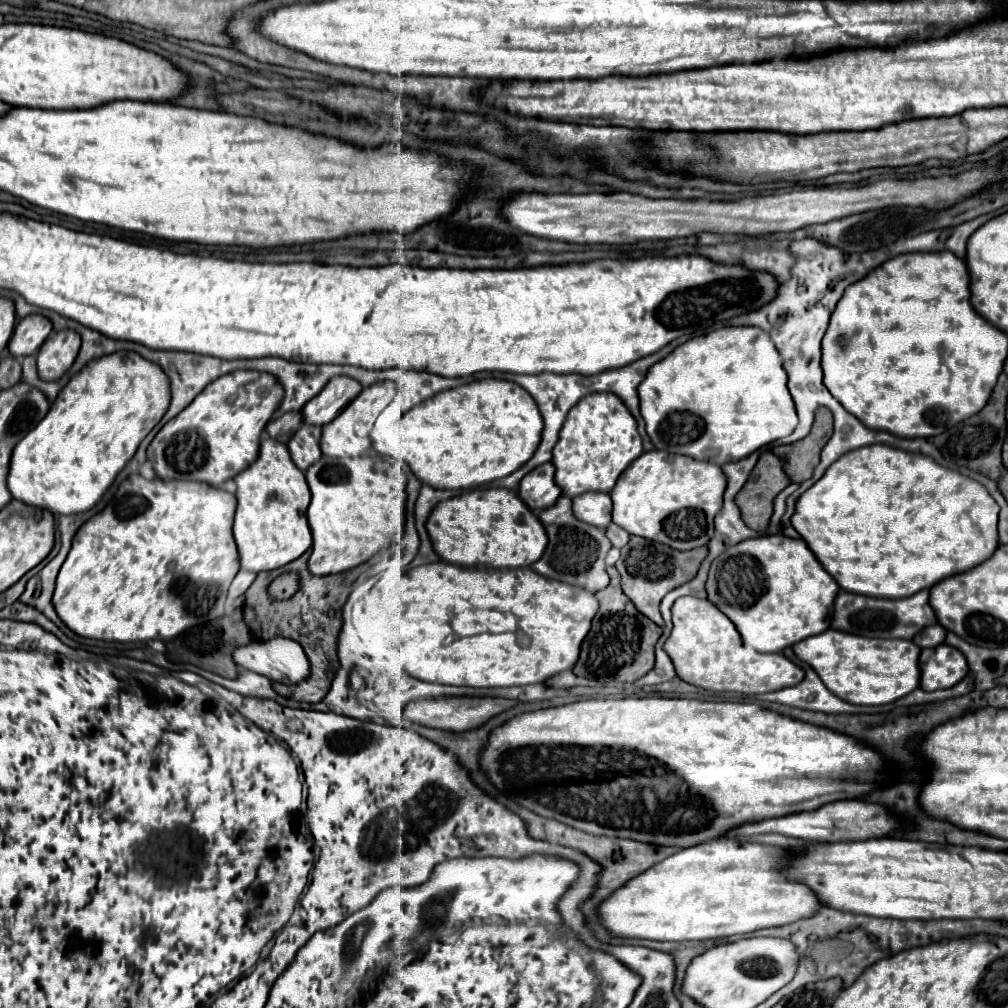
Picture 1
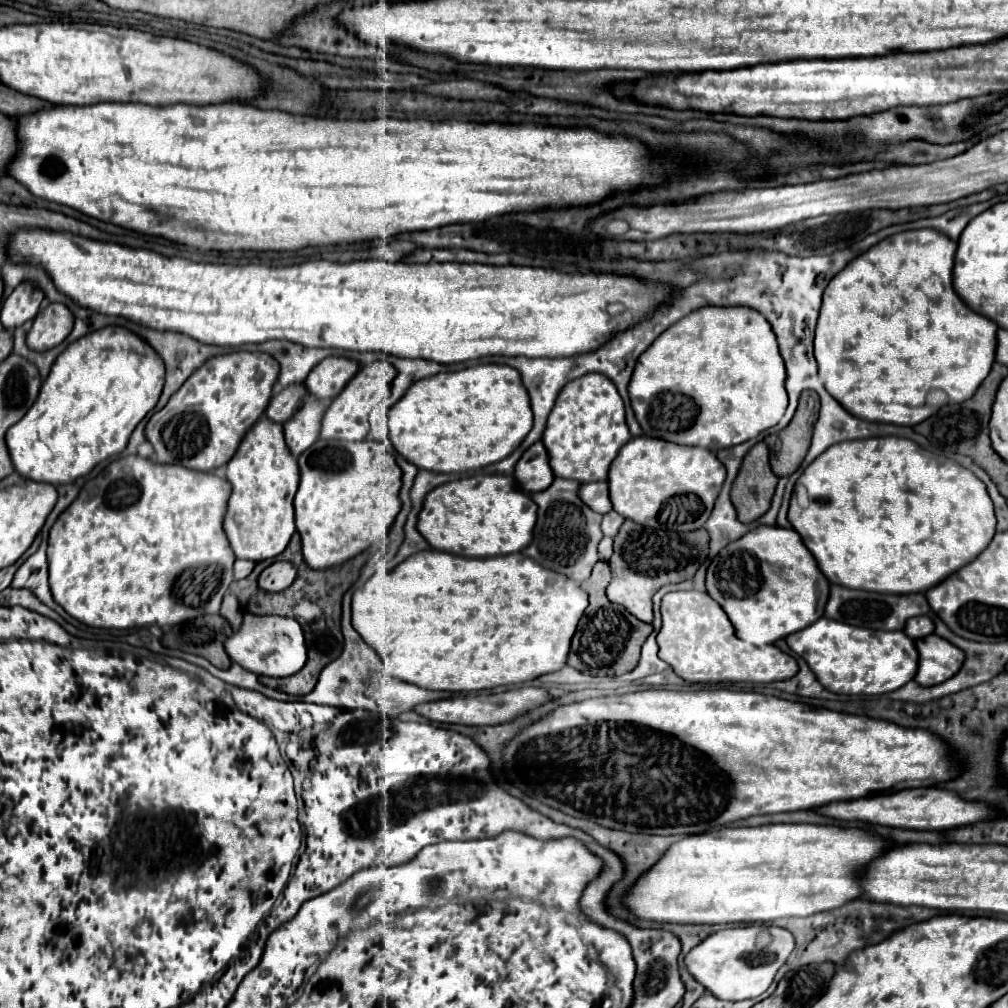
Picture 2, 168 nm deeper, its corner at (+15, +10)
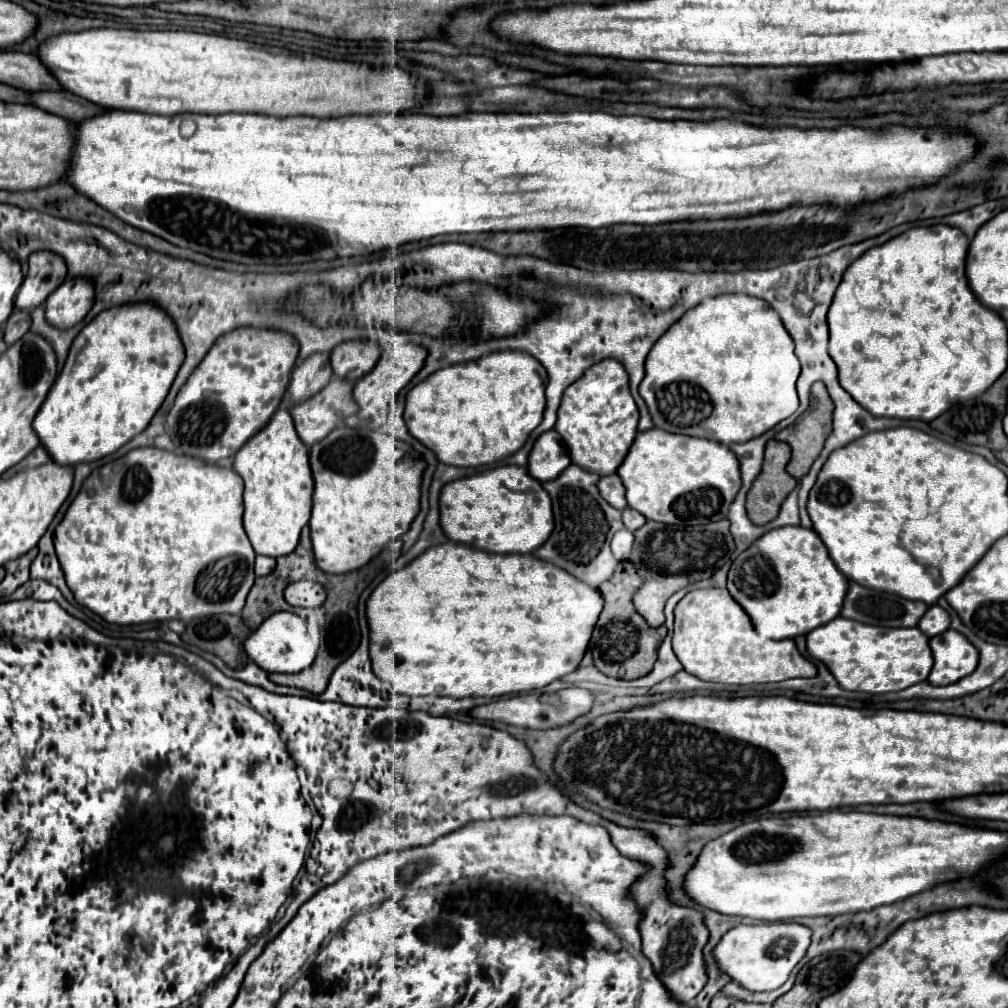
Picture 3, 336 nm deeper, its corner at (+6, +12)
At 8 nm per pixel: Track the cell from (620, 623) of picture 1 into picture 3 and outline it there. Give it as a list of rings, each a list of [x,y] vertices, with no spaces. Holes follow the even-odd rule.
[[[620,562],[614,574],[600,584],[600,592],[604,596],[604,610],[590,638],[590,652],[594,658],[594,666],[606,676],[624,678],[624,680],[646,676],[656,662],[658,644],[666,636],[666,626],[660,628],[648,626],[646,620],[632,606],[632,594],[638,590],[640,584],[642,580],[634,572],[634,564],[630,562]]]

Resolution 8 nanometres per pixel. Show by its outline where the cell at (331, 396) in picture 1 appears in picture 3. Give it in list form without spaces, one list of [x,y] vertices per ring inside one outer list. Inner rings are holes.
[[[344,342],[330,352],[330,366],[336,378],[354,382],[366,376],[380,356],[380,348],[372,342]]]

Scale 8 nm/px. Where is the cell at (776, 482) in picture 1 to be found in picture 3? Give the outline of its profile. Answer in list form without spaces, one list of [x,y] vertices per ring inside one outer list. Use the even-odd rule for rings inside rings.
[[[770,440],[766,444],[762,472],[756,476],[746,498],[748,518],[758,526],[768,524],[778,516],[780,504],[796,486],[796,480],[786,472],[788,460],[790,446],[786,442]]]

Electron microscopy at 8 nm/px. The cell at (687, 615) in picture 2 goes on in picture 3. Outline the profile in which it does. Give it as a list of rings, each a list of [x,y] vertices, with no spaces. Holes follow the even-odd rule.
[[[726,588],[688,592],[674,610],[672,648],[682,668],[706,682],[764,684],[788,678],[812,678],[816,666],[796,650],[795,638],[772,640],[756,632]]]

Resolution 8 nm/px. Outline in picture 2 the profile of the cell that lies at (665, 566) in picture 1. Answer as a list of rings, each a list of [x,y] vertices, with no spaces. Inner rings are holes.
[[[625,520],[615,536],[615,552],[609,560],[613,580],[607,588],[609,600],[625,606],[641,622],[653,622],[653,594],[665,584],[677,584],[695,576],[709,554],[709,534],[699,528],[693,532],[667,532],[645,528],[633,520]]]

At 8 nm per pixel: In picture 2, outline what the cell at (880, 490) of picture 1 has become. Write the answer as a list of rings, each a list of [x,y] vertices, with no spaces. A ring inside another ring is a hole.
[[[881,436],[881,438],[869,438],[869,440],[857,440],[857,442],[841,442],[837,446],[831,446],[829,450],[825,450],[825,454],[821,454],[821,458],[817,458],[817,462],[813,462],[813,464],[809,464],[805,468],[805,472],[801,474],[797,484],[805,486],[807,496],[809,496],[809,504],[801,506],[797,502],[797,494],[793,494],[791,508],[789,508],[789,522],[801,534],[803,544],[811,550],[811,554],[819,562],[819,568],[825,574],[825,578],[831,584],[839,584],[839,586],[851,586],[851,588],[857,588],[857,590],[883,592],[883,594],[915,594],[915,592],[923,594],[929,588],[941,584],[945,578],[949,578],[949,574],[957,572],[961,566],[973,562],[973,558],[977,558],[977,554],[981,554],[981,550],[985,550],[985,546],[991,542],[991,538],[997,532],[995,530],[997,518],[995,518],[995,512],[993,512],[993,506],[991,506],[987,486],[971,470],[947,460],[945,456],[935,456],[931,452],[921,450],[909,438]]]

